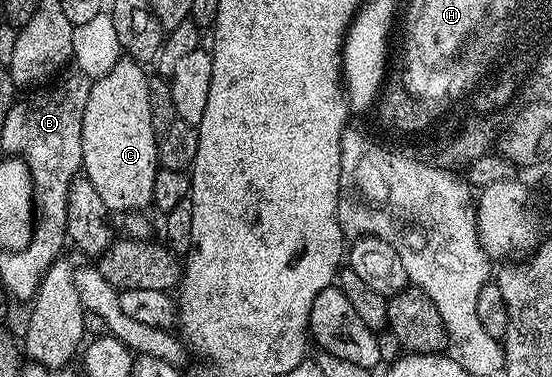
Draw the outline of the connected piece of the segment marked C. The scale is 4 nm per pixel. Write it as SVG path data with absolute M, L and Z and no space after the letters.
M121 58L108 70L108 74L97 77L91 83L88 102L84 106L82 123L82 166L85 179L92 182L96 194L104 198L104 206L111 213L127 214L149 209L154 203L152 185L160 167L158 162L159 136L152 126L152 106L150 105L151 77L141 63L131 58Z

